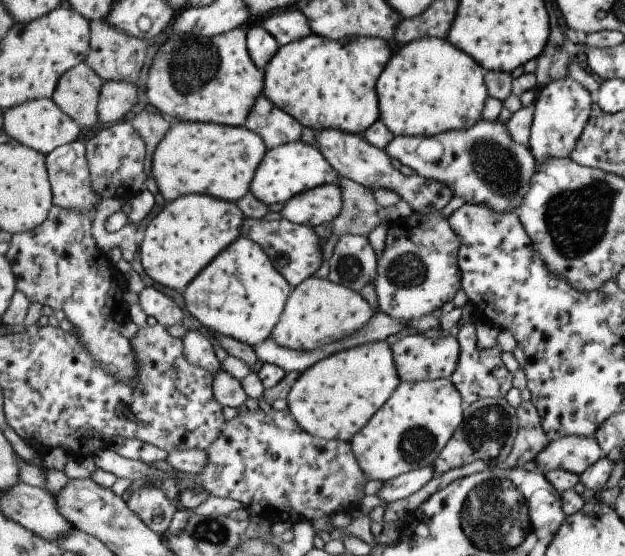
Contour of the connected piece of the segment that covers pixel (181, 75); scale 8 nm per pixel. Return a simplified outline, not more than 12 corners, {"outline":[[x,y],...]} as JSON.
{"outline":[[248,29],[171,35],[149,107],[174,121],[245,126],[266,72]]}

